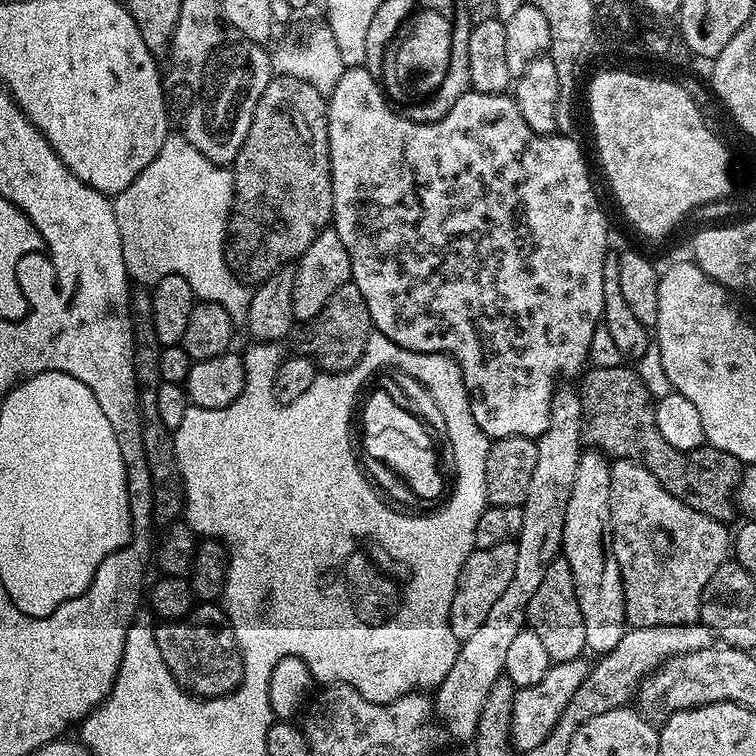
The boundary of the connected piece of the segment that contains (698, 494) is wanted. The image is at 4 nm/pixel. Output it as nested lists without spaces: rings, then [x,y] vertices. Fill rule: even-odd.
[[[589,367],[580,382],[578,391],[584,423],[582,440],[589,449],[603,452],[612,460],[632,460],[642,465],[658,478],[667,492],[686,502],[686,506],[698,510],[698,514],[706,514],[721,522],[737,519],[736,487],[742,462],[734,458],[734,454],[726,454],[726,450],[711,446],[689,452],[674,450],[674,446],[670,446],[658,431],[654,398],[646,390],[635,367]]]

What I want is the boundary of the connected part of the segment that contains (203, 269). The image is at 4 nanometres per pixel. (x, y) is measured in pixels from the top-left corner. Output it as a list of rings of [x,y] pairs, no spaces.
[[[169,134],[154,162],[114,197],[114,207],[118,234],[122,238],[122,258],[133,281],[155,282],[161,276],[178,274],[190,282],[190,290],[197,301],[222,306],[233,318],[247,317],[249,285],[236,275],[226,255],[228,217],[232,215],[232,173],[225,165],[210,162],[198,154],[184,136]]]

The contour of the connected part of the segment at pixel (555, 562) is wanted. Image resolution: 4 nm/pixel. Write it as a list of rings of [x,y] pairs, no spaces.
[[[562,554],[553,558],[550,566],[546,566],[542,583],[534,593],[534,598],[530,598],[526,624],[530,631],[538,634],[542,647],[545,648],[546,654],[550,654],[553,662],[561,664],[581,659],[585,655],[588,646],[586,626],[582,626],[582,610],[576,597],[574,574],[570,570],[570,562],[566,562]]]

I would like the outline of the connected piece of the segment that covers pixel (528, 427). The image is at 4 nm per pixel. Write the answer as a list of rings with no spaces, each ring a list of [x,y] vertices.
[[[367,67],[345,68],[331,95],[327,97],[328,145],[330,146],[330,162],[332,163],[331,227],[336,229],[338,238],[342,238],[342,246],[346,246],[346,254],[350,254],[351,283],[356,284],[358,290],[362,290],[362,298],[366,298],[366,310],[370,310],[373,329],[381,332],[386,338],[390,338],[390,342],[394,342],[406,350],[442,352],[446,356],[455,358],[460,367],[460,377],[464,379],[464,385],[468,391],[468,401],[470,402],[470,410],[474,414],[474,422],[478,422],[478,426],[488,436],[489,441],[510,438],[511,436],[525,436],[531,440],[536,440],[546,430],[546,426],[550,426],[550,402],[558,387],[556,379],[559,376],[577,375],[576,377],[579,377],[585,371],[586,365],[589,363],[588,347],[590,346],[590,338],[594,338],[594,330],[601,327],[604,315],[604,295],[600,289],[600,282],[602,279],[602,262],[610,255],[610,248],[608,248],[608,220],[604,217],[603,210],[600,209],[600,200],[596,197],[595,190],[592,189],[592,180],[588,177],[588,164],[584,161],[584,152],[571,140],[573,138],[571,135],[553,134],[543,136],[534,130],[530,130],[530,122],[525,122],[522,113],[518,111],[515,99],[508,94],[482,94],[481,92],[469,90],[462,94],[462,98],[458,98],[458,102],[454,102],[454,106],[450,106],[450,110],[446,115],[438,118],[438,122],[419,124],[406,119],[403,114],[396,113],[395,116],[392,113],[394,111],[393,105],[386,99],[382,88],[380,92],[380,88],[376,84],[379,84],[377,77],[372,76]]]

